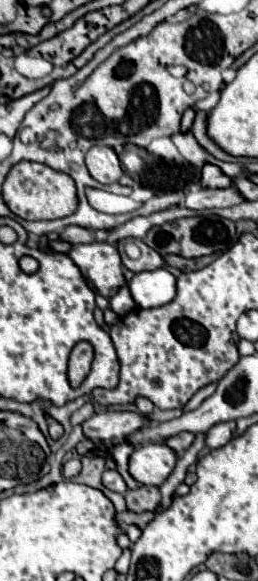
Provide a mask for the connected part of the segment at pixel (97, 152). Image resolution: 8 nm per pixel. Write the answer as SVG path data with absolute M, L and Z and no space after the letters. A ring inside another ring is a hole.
M99 145L91 147L87 151L85 163L91 177L97 179L99 183L115 183L123 175L121 161L111 147L99 147Z

